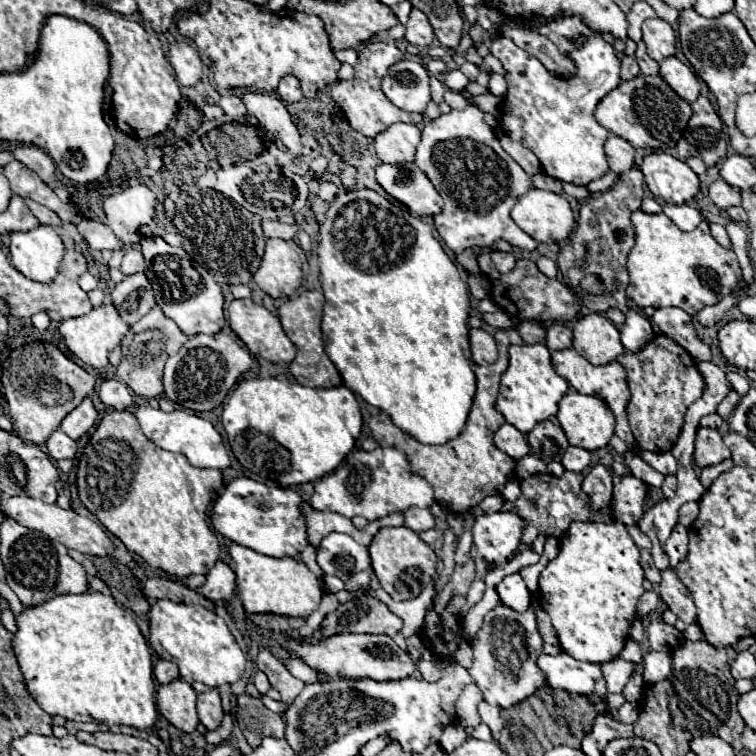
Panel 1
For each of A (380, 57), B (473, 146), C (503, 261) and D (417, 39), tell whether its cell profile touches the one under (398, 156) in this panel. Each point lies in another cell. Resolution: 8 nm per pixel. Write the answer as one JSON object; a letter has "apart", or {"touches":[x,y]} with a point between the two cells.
{"A":{"touches":[396,123]},"B":{"touches":[418,143]},"C":"apart","D":"apart"}

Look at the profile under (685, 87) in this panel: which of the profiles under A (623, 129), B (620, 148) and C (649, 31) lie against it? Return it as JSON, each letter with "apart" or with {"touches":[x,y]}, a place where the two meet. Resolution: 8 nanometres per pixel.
{"A":{"touches":[673,89]},"B":"apart","C":{"touches":[666,57]}}

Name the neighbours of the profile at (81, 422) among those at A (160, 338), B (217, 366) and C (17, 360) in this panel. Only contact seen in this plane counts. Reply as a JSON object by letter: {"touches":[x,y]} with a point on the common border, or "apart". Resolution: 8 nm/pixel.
{"A":"apart","B":"apart","C":{"touches":[71,411]}}

